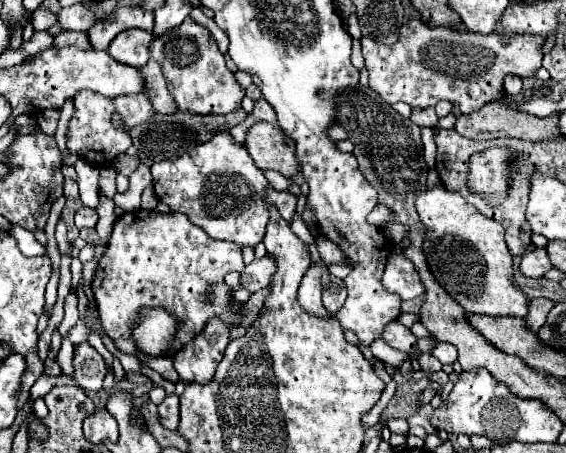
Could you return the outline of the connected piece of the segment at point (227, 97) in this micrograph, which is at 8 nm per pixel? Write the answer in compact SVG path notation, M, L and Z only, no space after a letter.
M186 17L166 35L152 39L150 55L160 63L168 89L182 111L198 115L226 115L240 109L246 91L238 85L234 73L226 67L224 55L220 53L212 33L190 17Z

